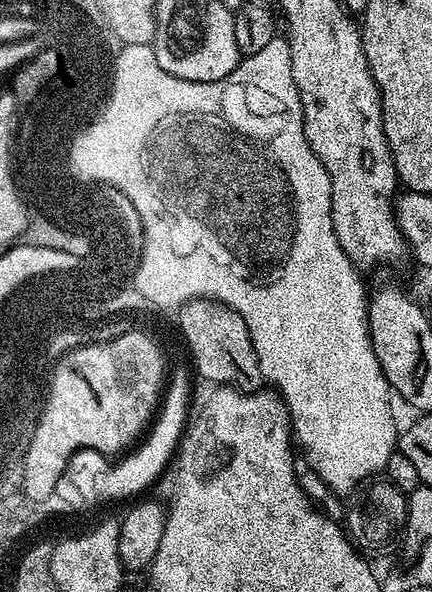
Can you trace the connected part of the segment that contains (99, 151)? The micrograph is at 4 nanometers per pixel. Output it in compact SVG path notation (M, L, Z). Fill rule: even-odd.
M281 36L273 38L271 44L265 45L261 51L242 57L237 67L223 80L210 82L183 80L179 76L171 76L171 72L163 72L163 68L159 68L159 60L155 60L152 45L122 45L120 49L120 65L115 66L117 85L112 105L96 127L78 138L73 146L73 163L81 175L105 178L109 183L117 184L122 192L127 192L132 210L139 212L145 247L137 263L136 288L170 308L180 308L192 298L211 298L239 312L251 332L255 356L259 356L262 379L270 387L276 388L285 401L296 445L300 449L302 446L310 454L308 465L311 470L326 482L330 491L337 493L338 490L342 496L352 494L365 479L384 471L387 460L399 446L399 425L393 419L394 399L391 397L389 382L369 339L369 308L367 289L361 283L363 274L345 255L335 236L331 220L331 180L315 152L311 152L311 144L307 144L303 108L295 88L295 76L291 76L288 41ZM217 102L233 102L233 106L217 106Z

